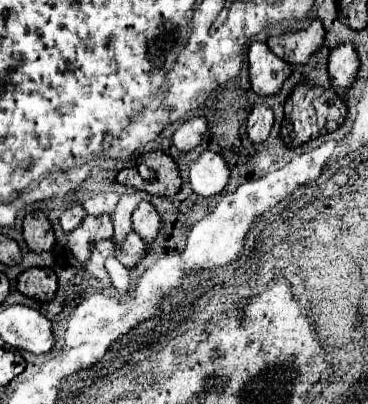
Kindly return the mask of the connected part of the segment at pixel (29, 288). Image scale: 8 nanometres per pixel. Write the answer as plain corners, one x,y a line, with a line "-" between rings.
29,268
19,276
17,288
27,298
49,302
57,292
57,276
51,268

